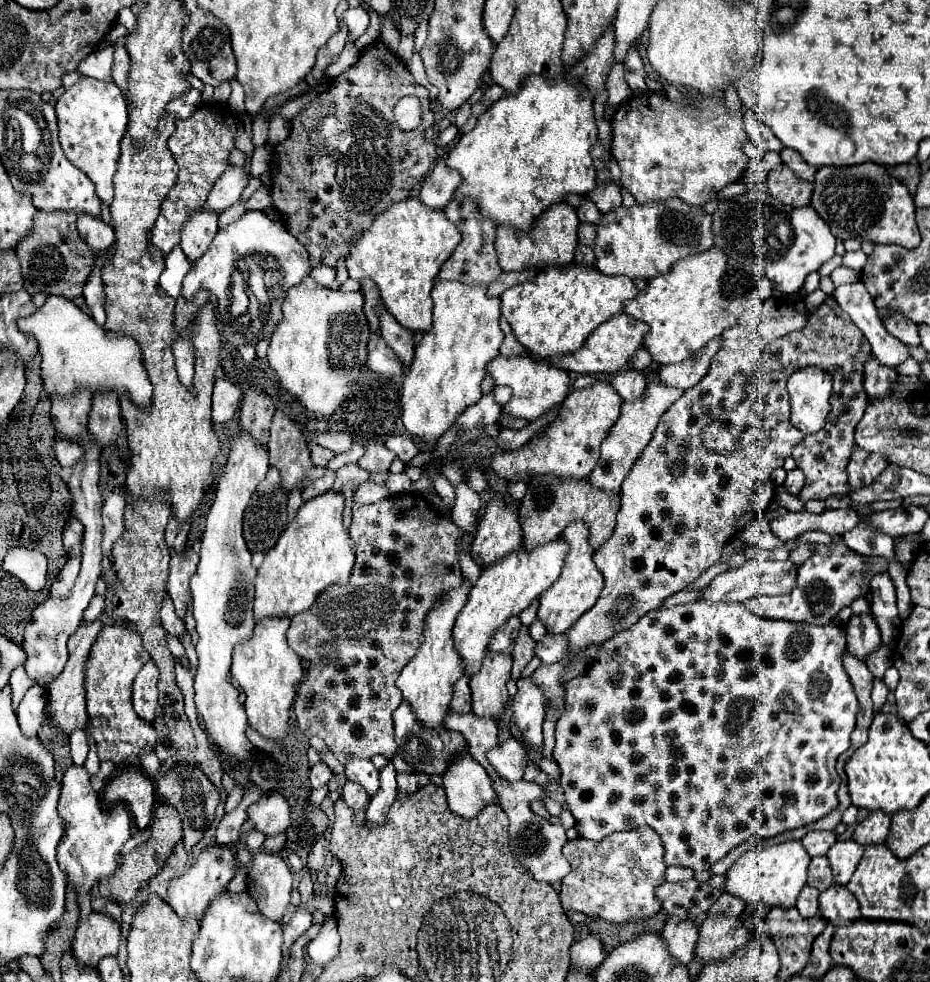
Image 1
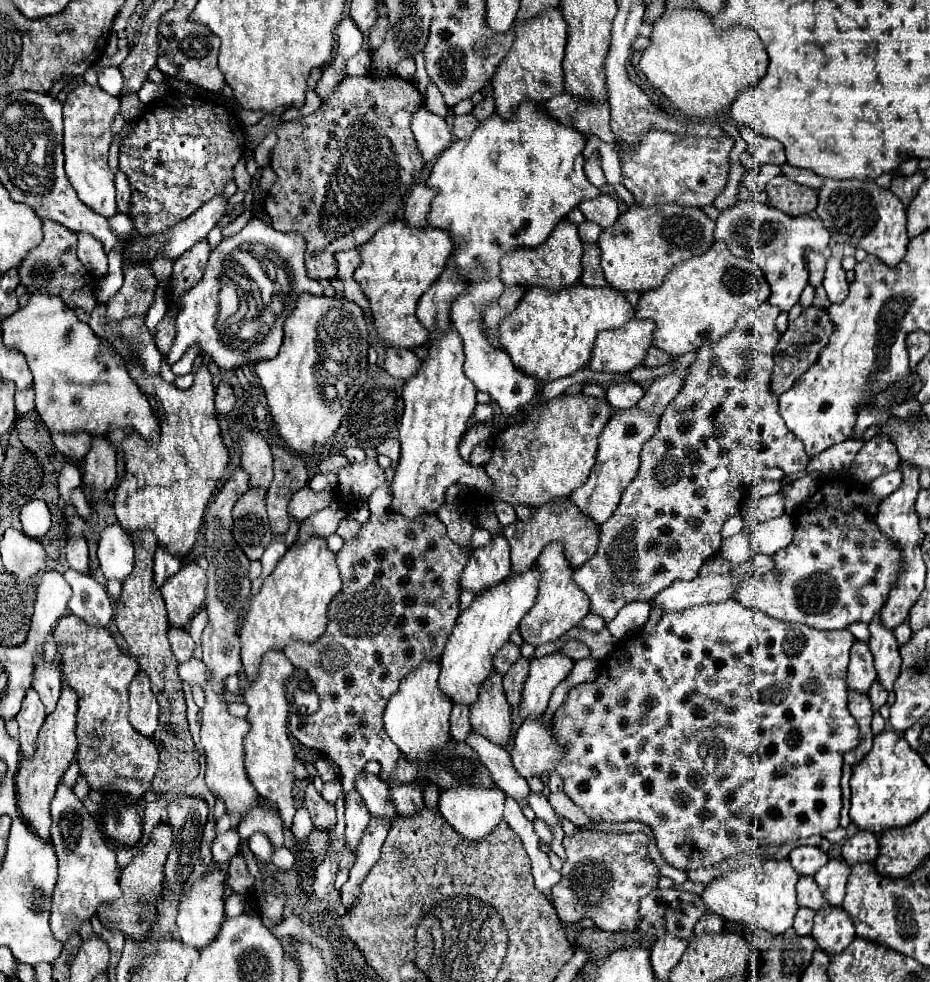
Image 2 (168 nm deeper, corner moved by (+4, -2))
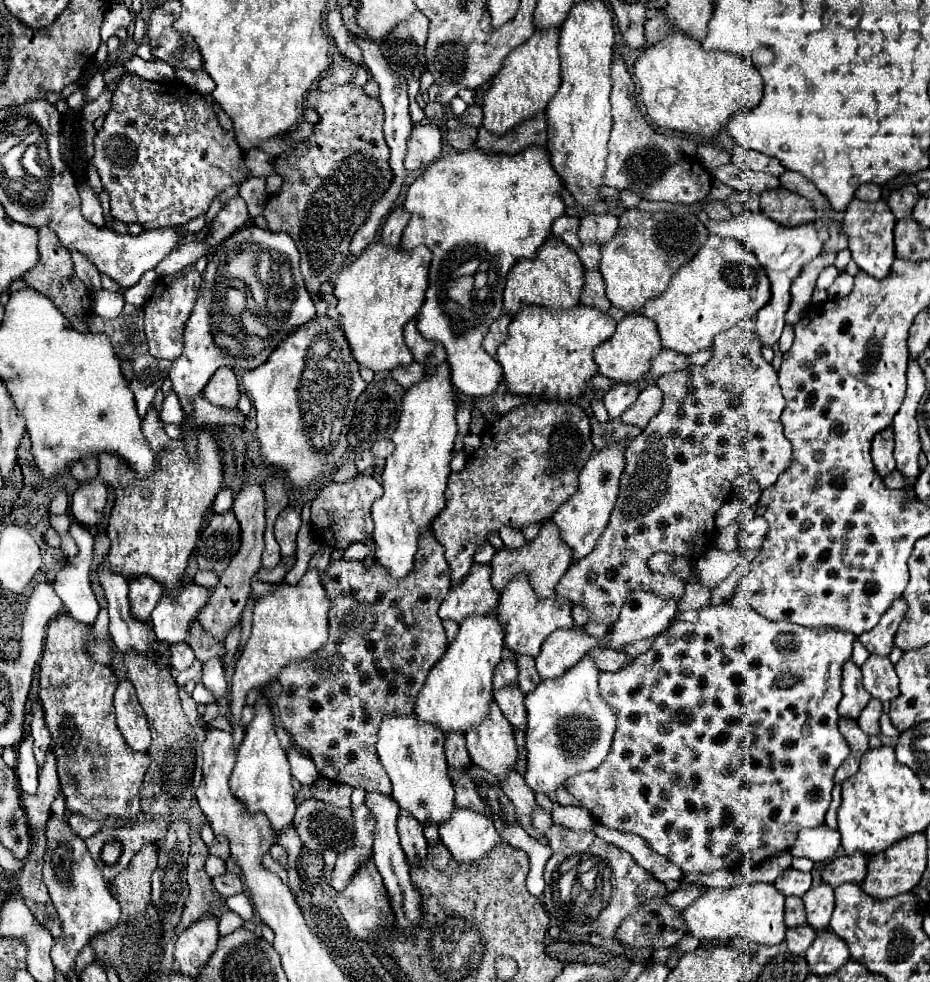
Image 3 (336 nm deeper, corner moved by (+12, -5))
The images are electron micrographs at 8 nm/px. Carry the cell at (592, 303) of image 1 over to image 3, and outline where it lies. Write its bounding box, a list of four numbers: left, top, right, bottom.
[496,304,616,400]

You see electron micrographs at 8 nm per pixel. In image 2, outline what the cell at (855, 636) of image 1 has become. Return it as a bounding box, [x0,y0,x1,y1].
[848,641,876,693]

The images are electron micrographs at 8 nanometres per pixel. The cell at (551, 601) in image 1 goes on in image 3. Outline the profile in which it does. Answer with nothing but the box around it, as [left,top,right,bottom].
[498,574,574,656]

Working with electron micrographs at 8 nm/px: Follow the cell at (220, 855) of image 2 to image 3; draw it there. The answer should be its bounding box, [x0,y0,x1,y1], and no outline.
[206,856,226,878]

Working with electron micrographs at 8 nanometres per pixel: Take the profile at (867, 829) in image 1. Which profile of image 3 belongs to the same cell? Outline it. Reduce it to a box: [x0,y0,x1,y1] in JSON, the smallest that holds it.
[822,852,866,886]

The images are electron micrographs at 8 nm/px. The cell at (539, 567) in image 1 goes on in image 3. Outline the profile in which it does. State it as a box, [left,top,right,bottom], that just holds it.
[414,612,504,732]

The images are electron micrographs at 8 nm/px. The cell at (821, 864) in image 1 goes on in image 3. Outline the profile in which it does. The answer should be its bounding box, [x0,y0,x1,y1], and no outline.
[784,896,806,928]

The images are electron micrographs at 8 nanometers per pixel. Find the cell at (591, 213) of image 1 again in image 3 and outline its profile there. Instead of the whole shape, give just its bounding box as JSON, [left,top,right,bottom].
[576,244,600,268]

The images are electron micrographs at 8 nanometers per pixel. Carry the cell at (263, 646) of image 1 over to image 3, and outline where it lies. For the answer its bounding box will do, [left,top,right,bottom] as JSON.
[230,690,296,832]

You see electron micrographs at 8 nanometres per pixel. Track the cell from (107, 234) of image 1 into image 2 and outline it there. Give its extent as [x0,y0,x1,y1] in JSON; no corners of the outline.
[78,233,108,277]

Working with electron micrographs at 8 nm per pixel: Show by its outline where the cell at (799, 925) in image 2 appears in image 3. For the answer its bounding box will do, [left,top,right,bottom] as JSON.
[786,924,816,956]

